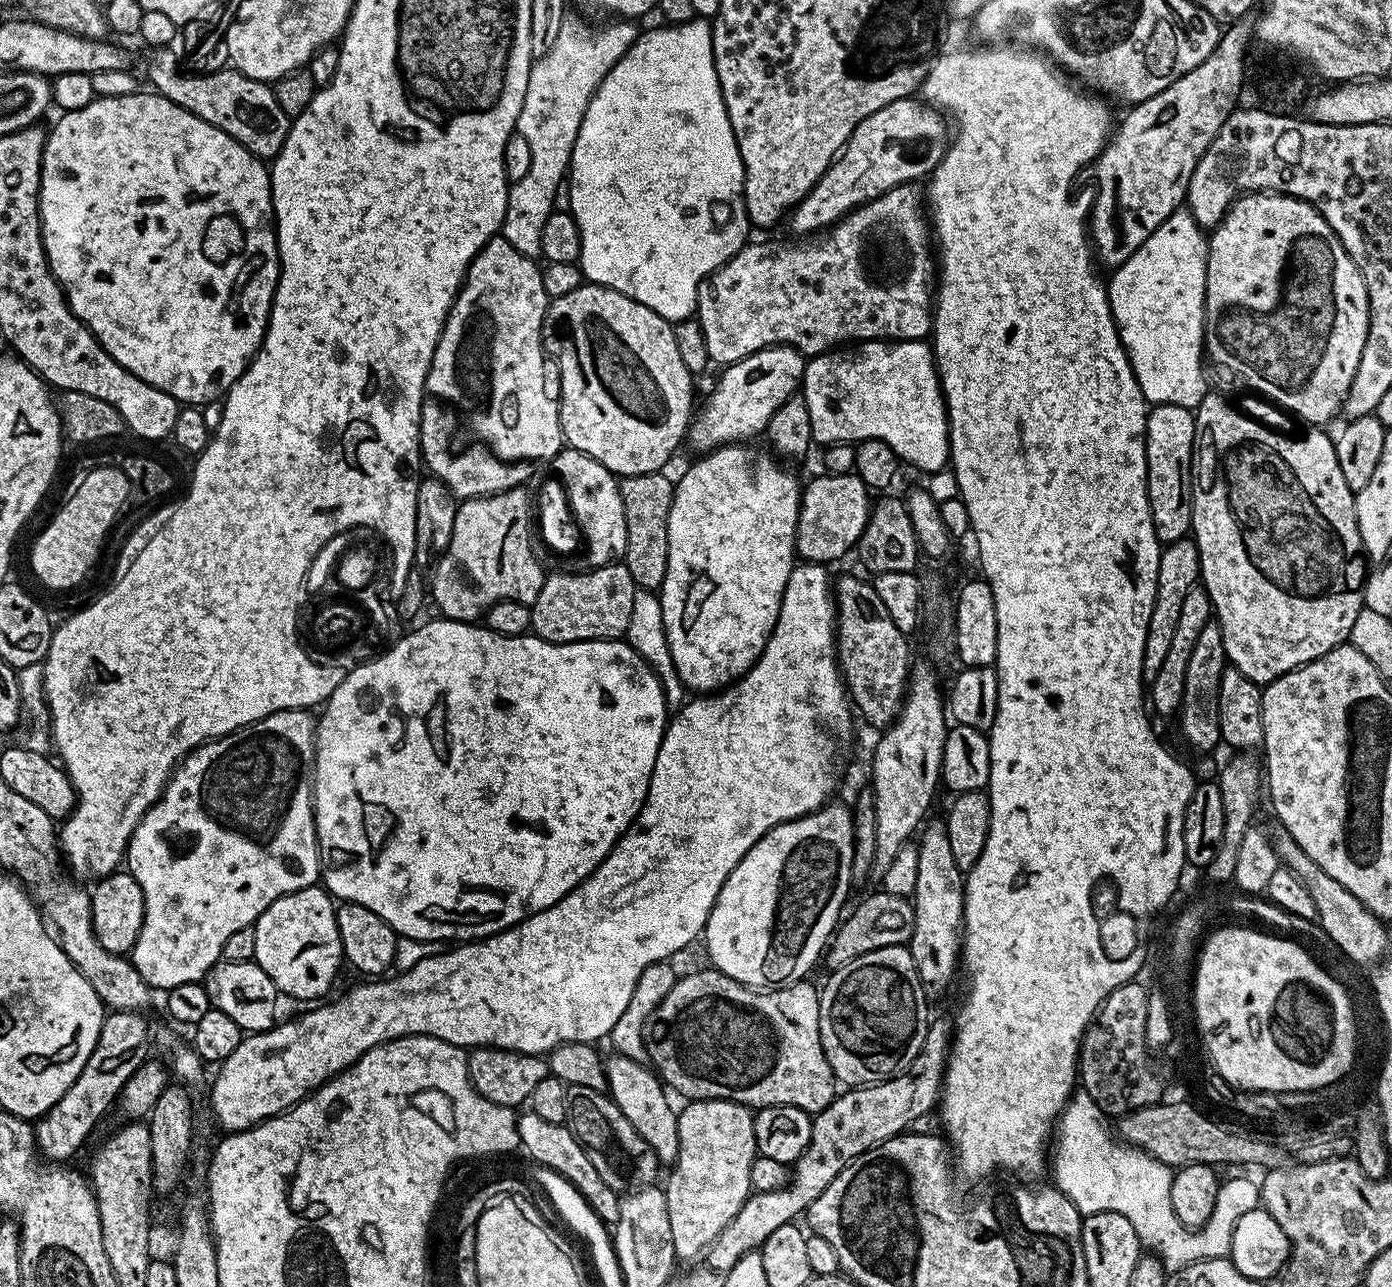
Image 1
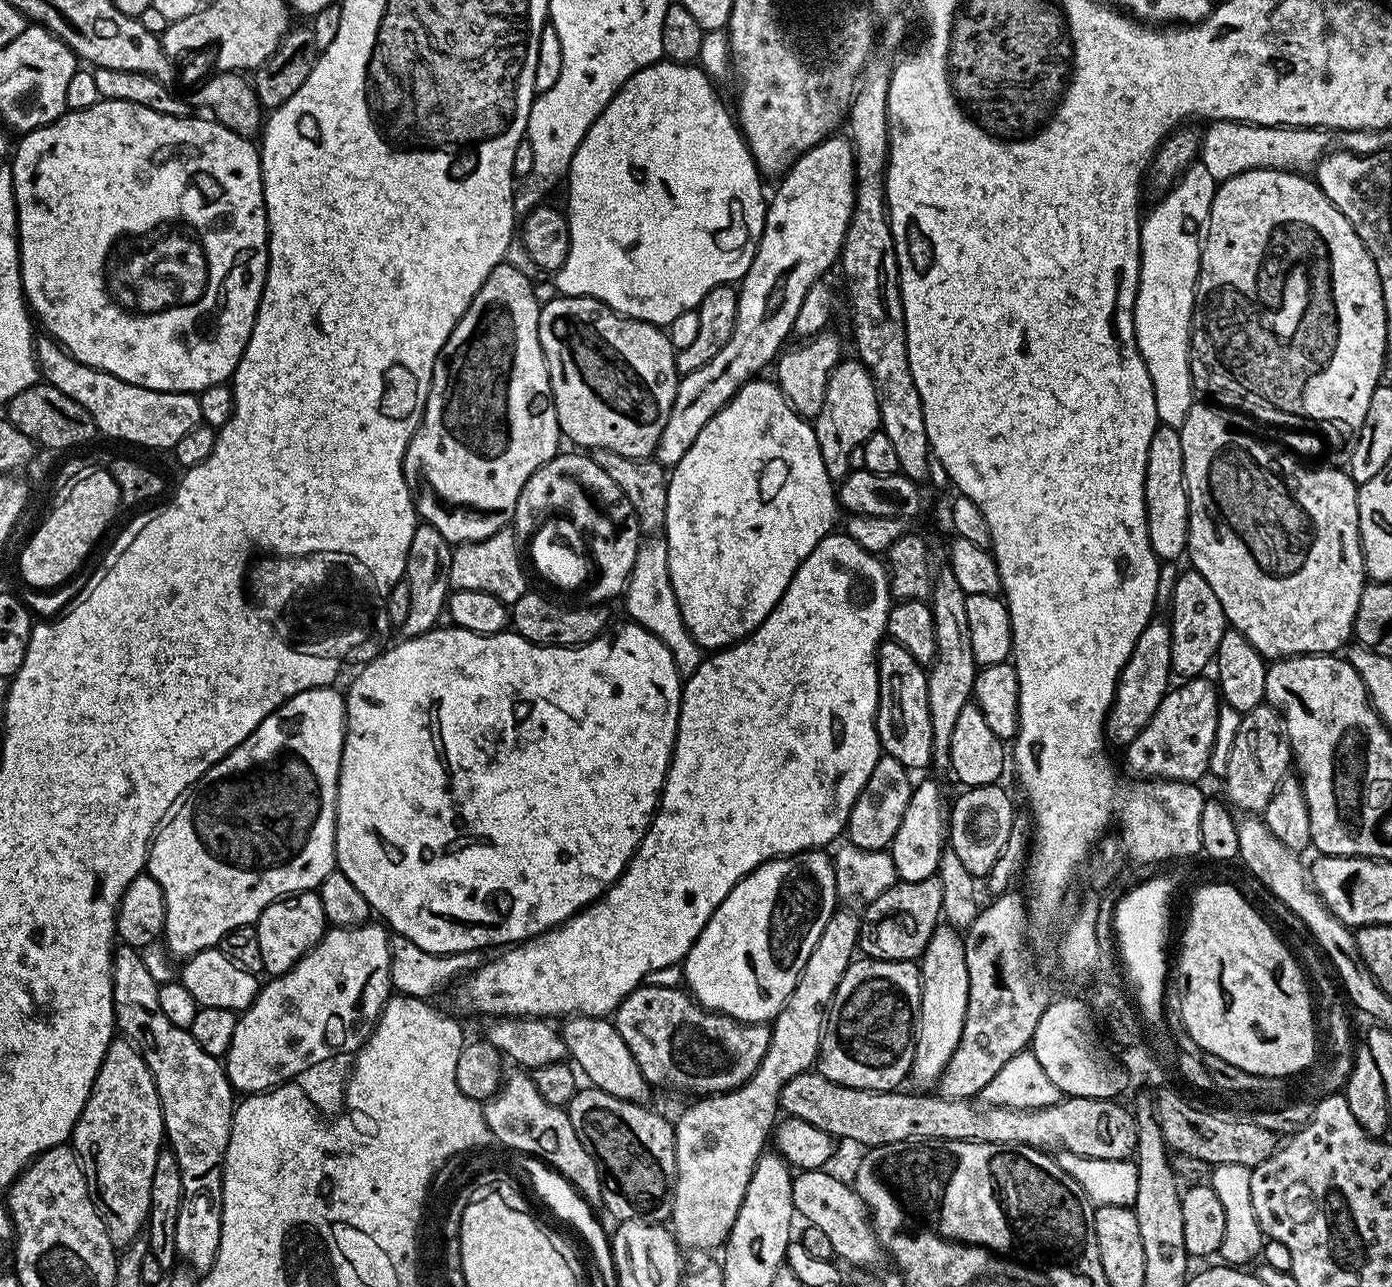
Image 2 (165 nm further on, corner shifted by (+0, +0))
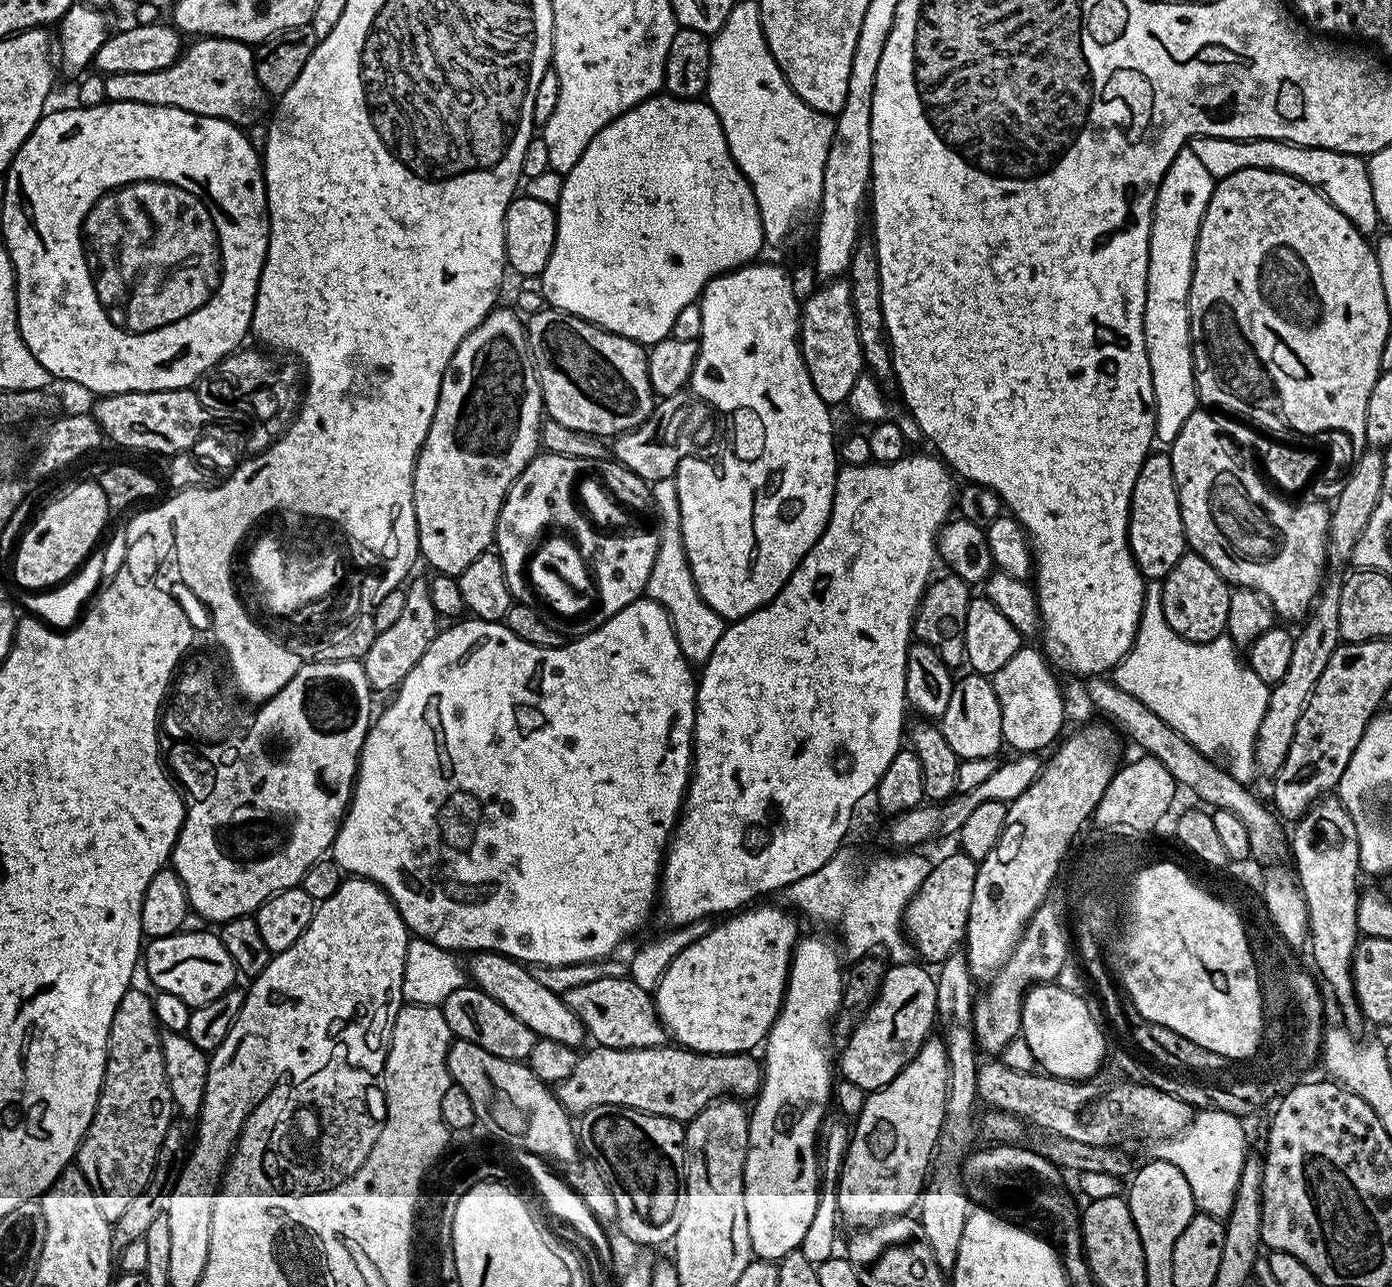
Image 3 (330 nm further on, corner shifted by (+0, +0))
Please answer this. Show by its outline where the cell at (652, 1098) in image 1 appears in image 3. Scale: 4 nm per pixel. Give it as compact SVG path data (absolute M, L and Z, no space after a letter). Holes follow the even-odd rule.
M481 951L472 961L467 962L466 968L470 973L470 980L475 987L480 988L494 1002L502 1002L514 1018L518 1018L530 1026L530 1030L536 1032L539 1038L554 1038L554 1042L566 1042L566 1046L574 1049L581 1047L580 1043L586 1040L584 1024L580 1016L574 1014L566 1006L563 995L552 988L547 988L542 981L536 980L535 971L529 970L525 965L511 960L509 956L501 956L499 952Z

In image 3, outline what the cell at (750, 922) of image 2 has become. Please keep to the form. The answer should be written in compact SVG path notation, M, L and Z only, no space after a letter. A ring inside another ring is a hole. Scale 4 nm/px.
M748 906L729 915L725 924L709 927L704 937L698 938L669 964L654 991L656 1012L660 1023L677 1045L691 1052L747 1052L759 1049L768 1039L768 1031L780 1013L784 990L788 986L788 967L792 953L801 939L793 913L787 907Z

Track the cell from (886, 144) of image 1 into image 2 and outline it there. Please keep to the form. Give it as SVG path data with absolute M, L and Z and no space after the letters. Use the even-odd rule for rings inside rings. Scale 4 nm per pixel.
M833 134L821 144L815 144L808 152L801 154L796 163L783 173L776 193L771 193L764 213L764 229L754 254L754 262L750 262L750 270L738 281L736 297L736 325L732 336L706 362L706 366L698 366L698 370L683 373L676 386L674 406L670 410L670 418L666 422L666 430L662 430L662 438L658 442L654 458L665 466L674 466L682 462L682 454L694 446L694 438L702 434L702 426L718 414L732 401L734 394L742 385L753 379L764 367L771 365L779 357L785 347L784 339L793 335L795 318L798 310L802 310L802 302L814 286L814 282L825 279L832 266L839 261L846 238L847 226L851 220L852 207L855 204L856 174L853 164L853 148L851 139Z

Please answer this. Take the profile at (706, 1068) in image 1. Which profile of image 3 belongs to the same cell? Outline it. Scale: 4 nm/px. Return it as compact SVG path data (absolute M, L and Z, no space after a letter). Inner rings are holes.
M600 976L597 980L588 980L585 984L576 984L569 992L563 993L566 1006L580 1016L584 1031L589 1037L596 1039L601 1048L658 1048L665 1043L666 1029L660 1023L660 1015L656 1012L656 1001L653 993L638 986L632 979L623 976Z

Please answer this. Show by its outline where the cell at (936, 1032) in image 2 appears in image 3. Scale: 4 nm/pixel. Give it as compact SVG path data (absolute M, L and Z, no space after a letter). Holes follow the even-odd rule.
M943 1039L925 1040L924 1045L916 1051L916 1057L886 1087L869 1091L865 1096L868 1097L860 1108L860 1117L851 1129L848 1155L842 1166L837 1190L839 1219L845 1225L868 1226L890 1216L911 1213L917 1207L930 1172L930 1161L938 1148L948 1101L948 1059Z

